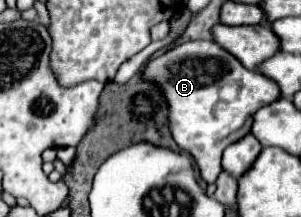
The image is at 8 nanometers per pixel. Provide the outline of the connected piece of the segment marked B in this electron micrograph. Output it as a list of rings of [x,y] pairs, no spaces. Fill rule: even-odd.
[[[184,41],[174,49],[152,59],[142,79],[154,83],[168,103],[170,133],[180,149],[194,157],[200,177],[206,183],[214,183],[218,171],[222,171],[222,151],[238,141],[244,133],[250,133],[254,111],[270,99],[278,99],[278,87],[264,75],[258,75],[218,47],[214,41]]]

